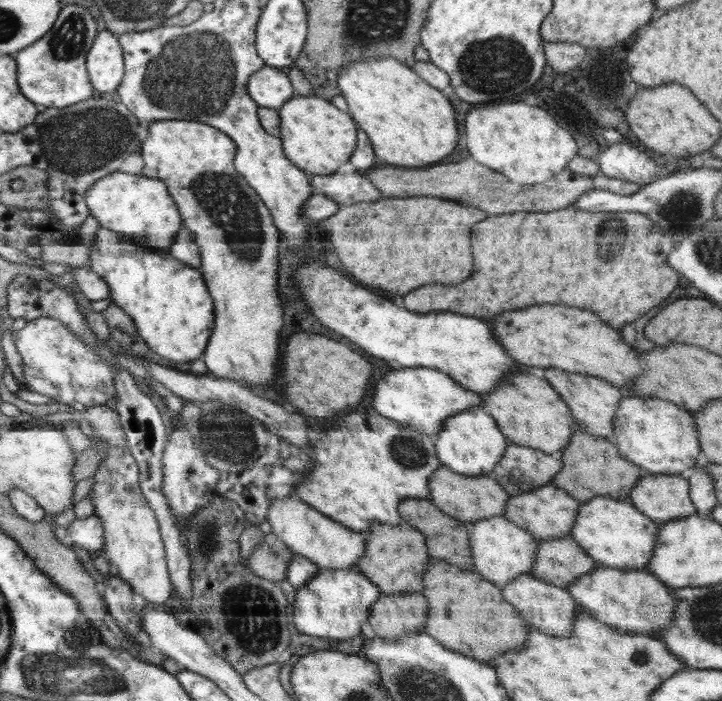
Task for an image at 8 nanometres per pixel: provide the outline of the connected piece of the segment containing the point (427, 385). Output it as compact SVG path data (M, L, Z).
M416 367L394 370L378 380L372 406L378 410L378 414L403 426L425 435L437 435L448 417L483 404L481 394L460 387L451 376L436 369Z

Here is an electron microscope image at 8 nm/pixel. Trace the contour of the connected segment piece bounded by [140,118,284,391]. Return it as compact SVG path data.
M159 120L148 128L140 150L144 160L142 175L165 182L182 217L183 226L195 235L200 247L200 270L208 293L216 306L212 336L204 349L208 373L218 378L243 382L254 391L274 386L278 372L280 330L284 322L282 302L278 296L278 249L281 233L259 194L233 165L237 153L235 142L221 130L193 120Z

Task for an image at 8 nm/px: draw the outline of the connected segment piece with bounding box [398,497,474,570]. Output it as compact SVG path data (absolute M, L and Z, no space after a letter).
M408 497L398 505L398 510L402 522L412 528L419 529L419 532L424 534L429 556L432 559L446 560L462 569L474 570L473 554L469 543L470 526L468 524L442 512L440 508L434 506L430 498Z

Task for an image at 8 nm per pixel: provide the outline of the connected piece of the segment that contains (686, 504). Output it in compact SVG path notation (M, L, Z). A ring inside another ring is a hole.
M644 473L631 490L629 501L655 523L697 514L689 497L689 481L681 475Z

